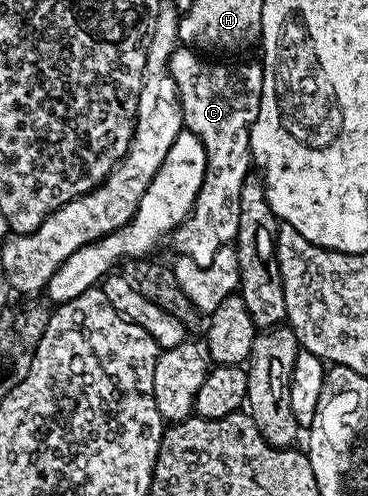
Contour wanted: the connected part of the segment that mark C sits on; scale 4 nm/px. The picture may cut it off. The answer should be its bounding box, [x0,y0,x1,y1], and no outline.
[170,48,264,266]

